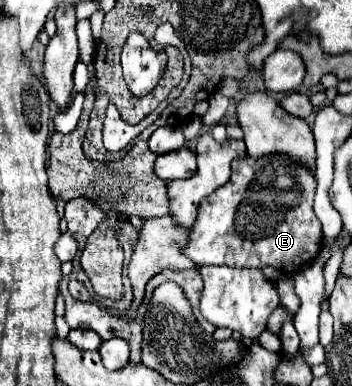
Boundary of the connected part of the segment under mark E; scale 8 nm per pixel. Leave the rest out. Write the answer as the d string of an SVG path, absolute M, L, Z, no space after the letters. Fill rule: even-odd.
M262 155L260 159L244 157L232 161L230 179L214 193L206 195L198 207L198 219L192 227L190 241L184 247L184 255L190 257L198 267L204 265L228 265L228 267L258 267L272 265L278 271L292 275L308 265L322 249L322 225L314 215L314 193L316 177L308 167L292 163L288 155Z

